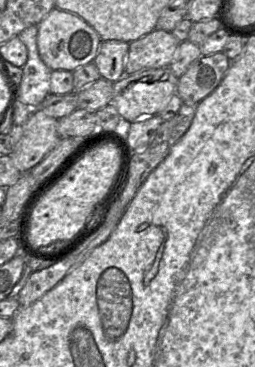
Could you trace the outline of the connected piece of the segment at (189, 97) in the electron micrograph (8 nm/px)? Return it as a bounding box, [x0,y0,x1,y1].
[177,52,231,105]

